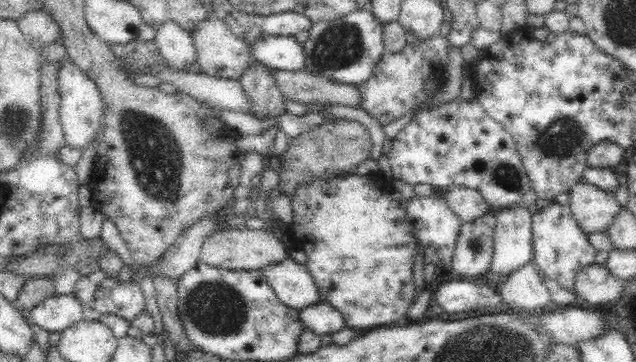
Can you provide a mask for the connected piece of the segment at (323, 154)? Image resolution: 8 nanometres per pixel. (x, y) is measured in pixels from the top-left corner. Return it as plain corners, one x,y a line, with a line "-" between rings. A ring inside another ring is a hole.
332,119
321,126
316,126
309,131
302,132
295,138
288,138
288,146
277,159
280,162
280,169
278,170
279,186
277,188
283,190
284,197
293,198
296,191
302,185
309,185
314,180
331,179
331,178
346,178
355,173
355,166
359,166
361,162
365,162
371,154
371,139
369,133
363,125
355,120
346,119

